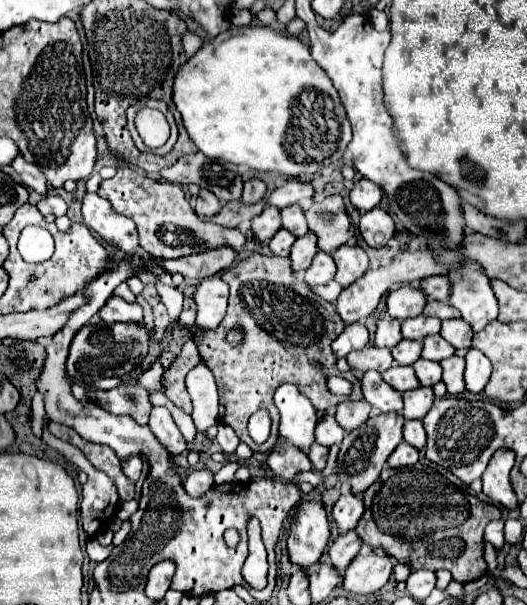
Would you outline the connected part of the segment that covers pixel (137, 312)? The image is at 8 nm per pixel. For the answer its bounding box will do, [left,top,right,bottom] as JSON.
[100,296,144,324]

